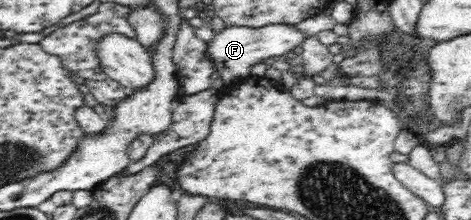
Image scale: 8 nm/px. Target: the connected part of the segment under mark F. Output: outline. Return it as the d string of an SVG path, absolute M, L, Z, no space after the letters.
M269 25L266 27L226 27L207 43L205 58L213 64L214 71L221 76L219 83L223 87L233 87L249 78L251 69L266 59L297 53L305 36L293 28L293 26Z

